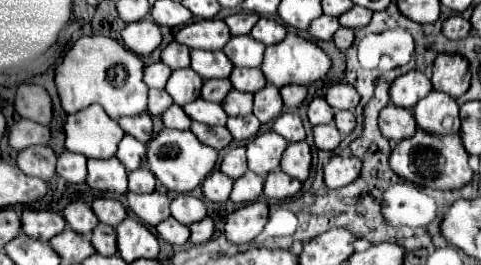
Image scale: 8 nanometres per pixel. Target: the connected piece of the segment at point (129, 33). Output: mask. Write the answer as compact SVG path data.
M143 19L143 21L137 21L137 23L129 23L121 31L121 39L123 39L123 45L129 51L143 57L143 55L151 55L159 47L161 29L153 21Z

